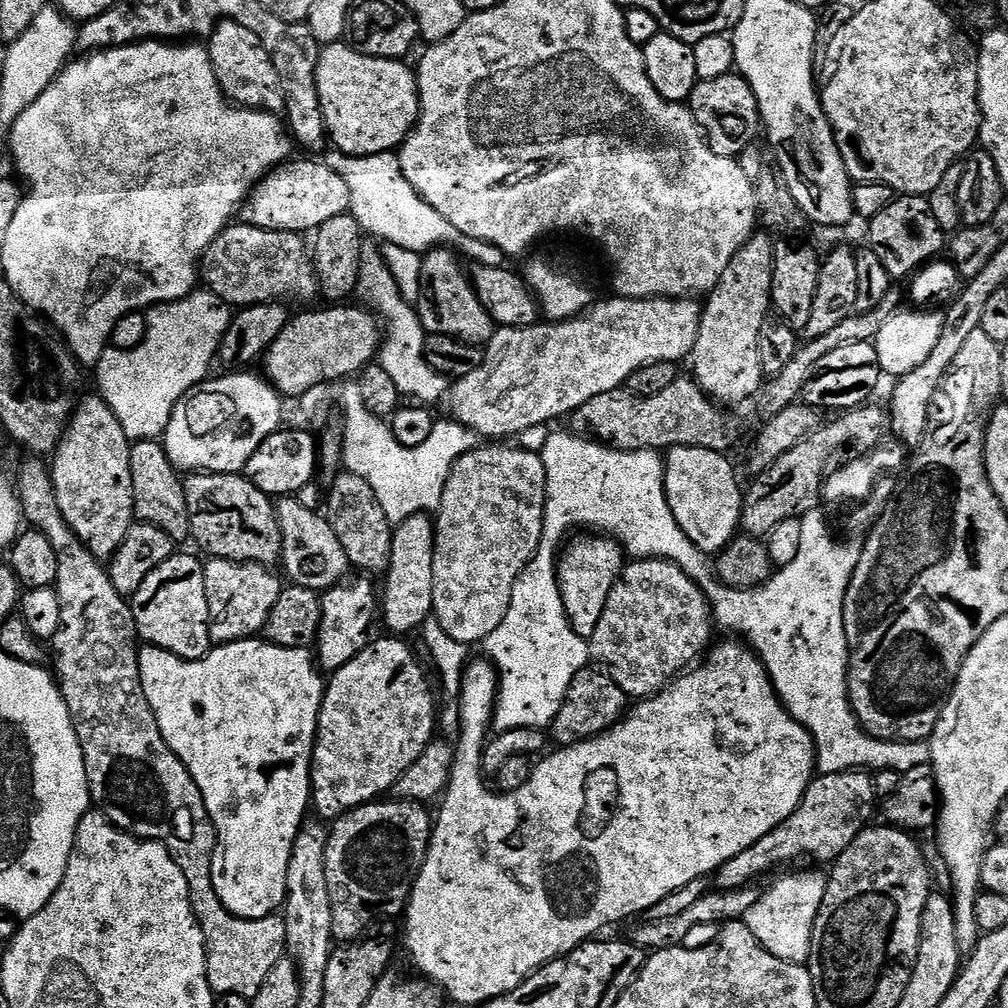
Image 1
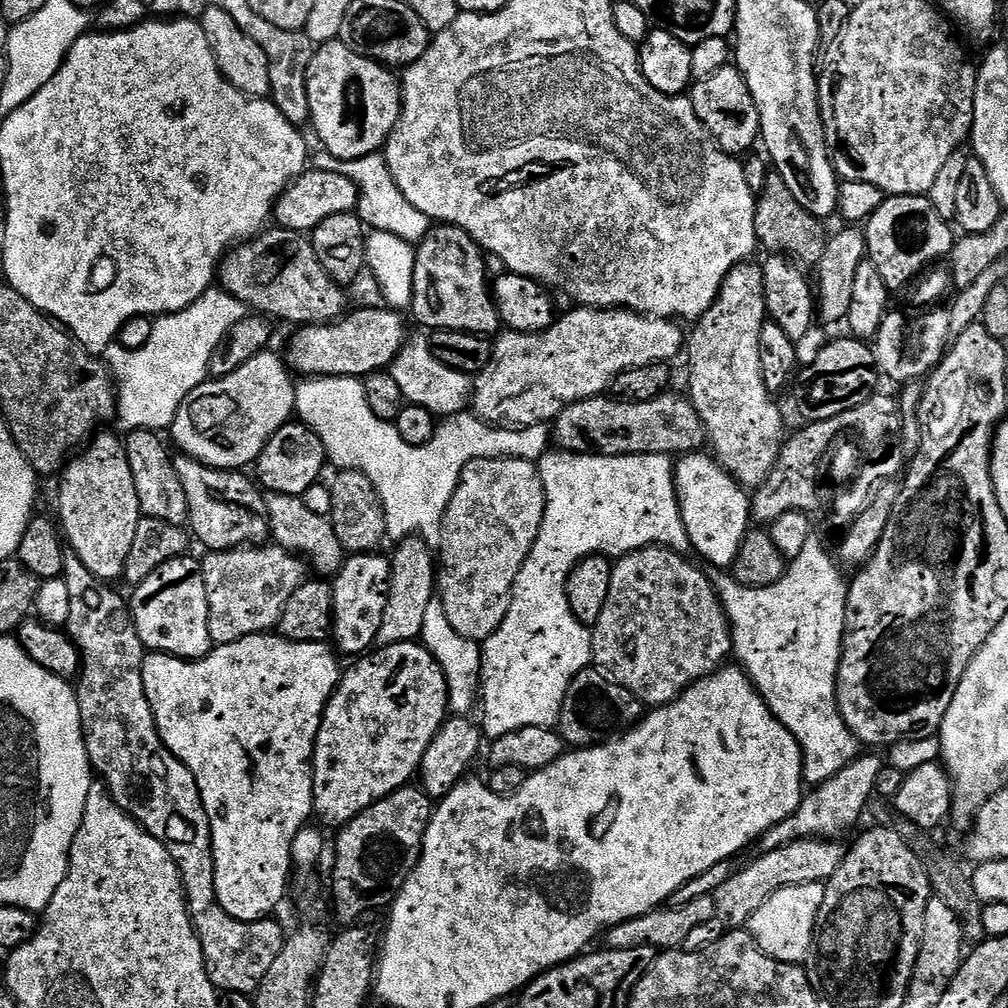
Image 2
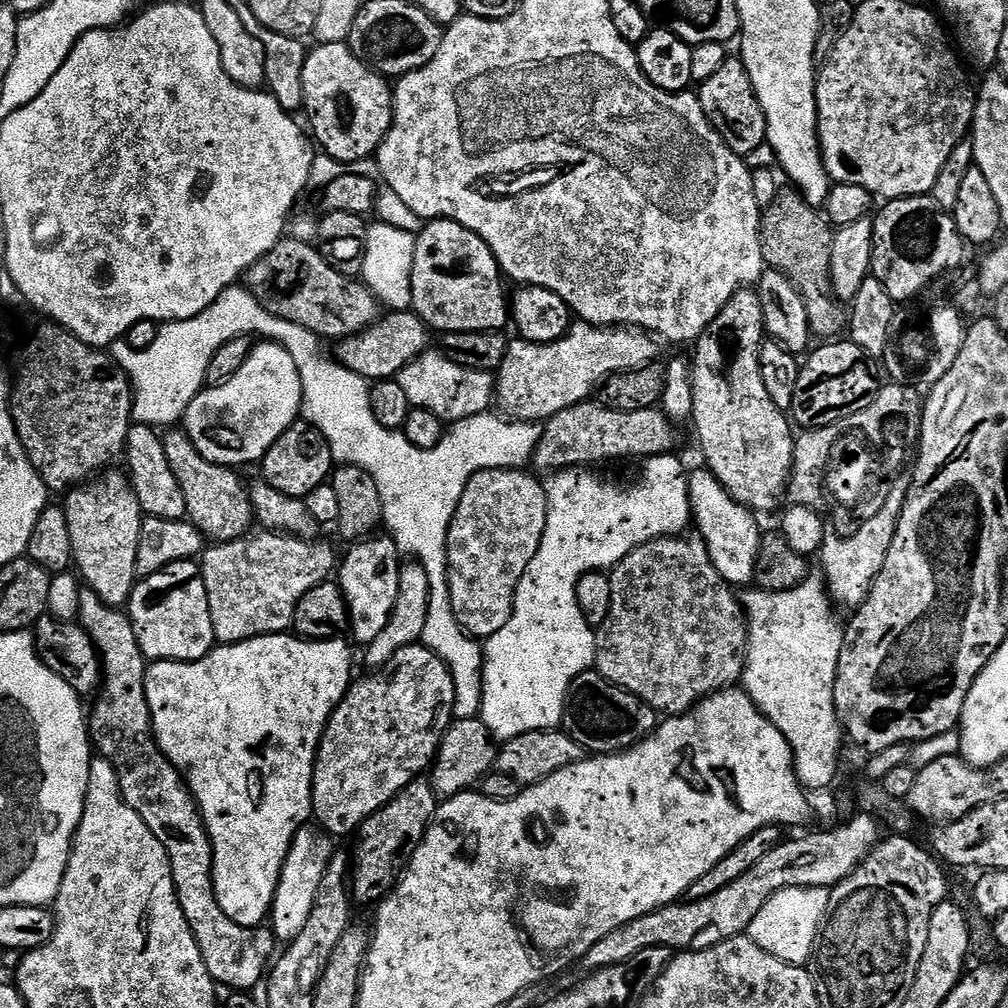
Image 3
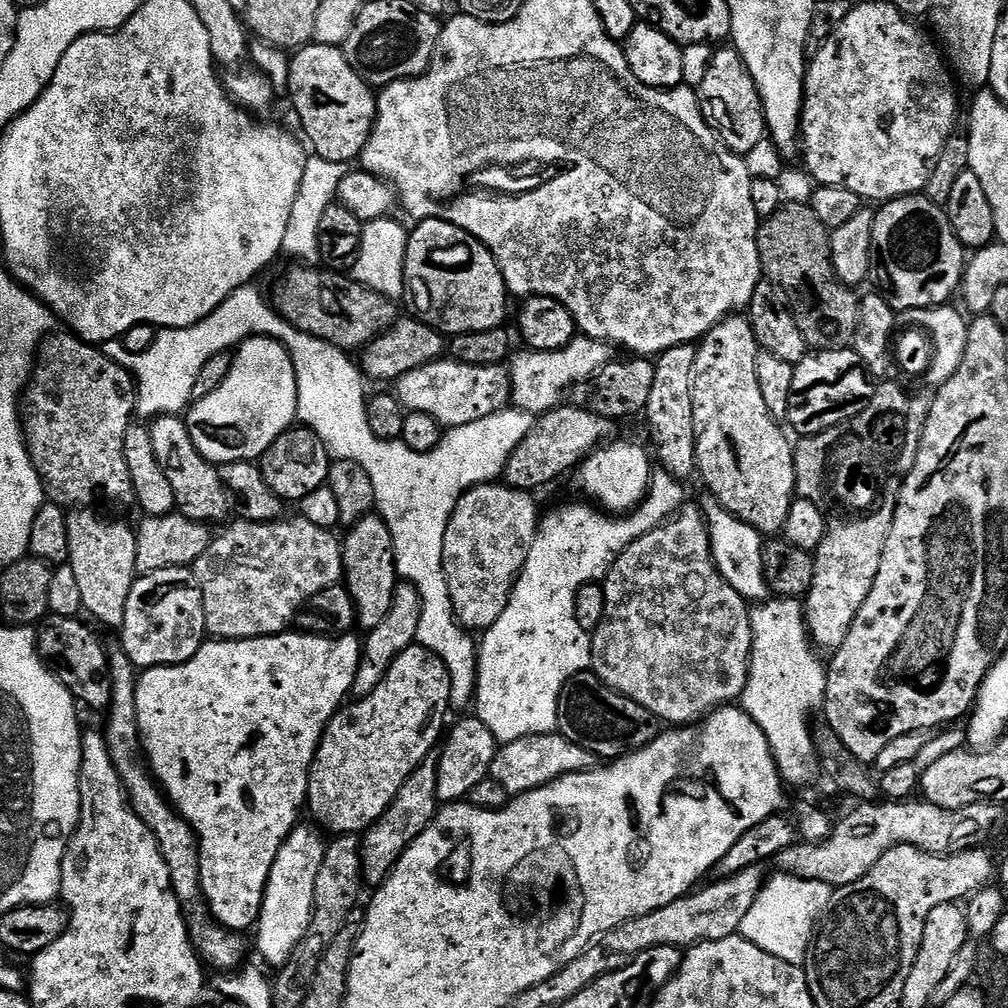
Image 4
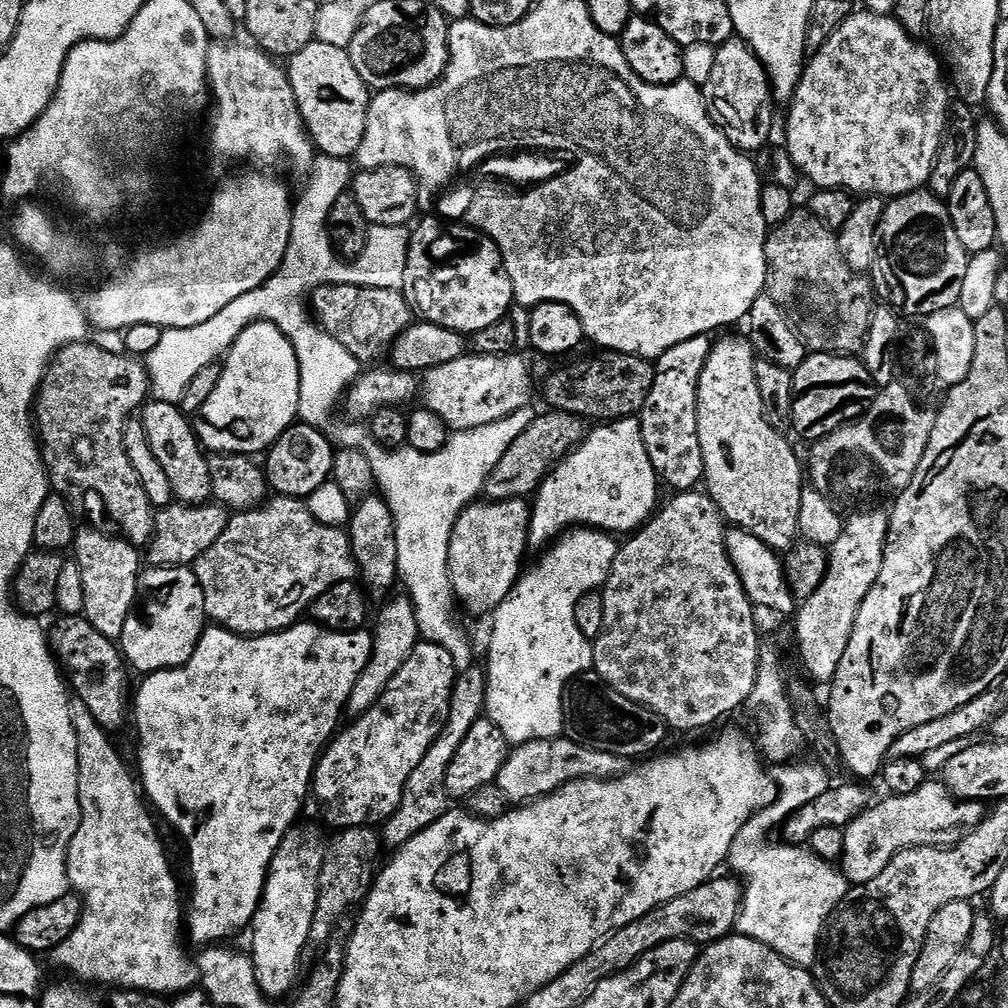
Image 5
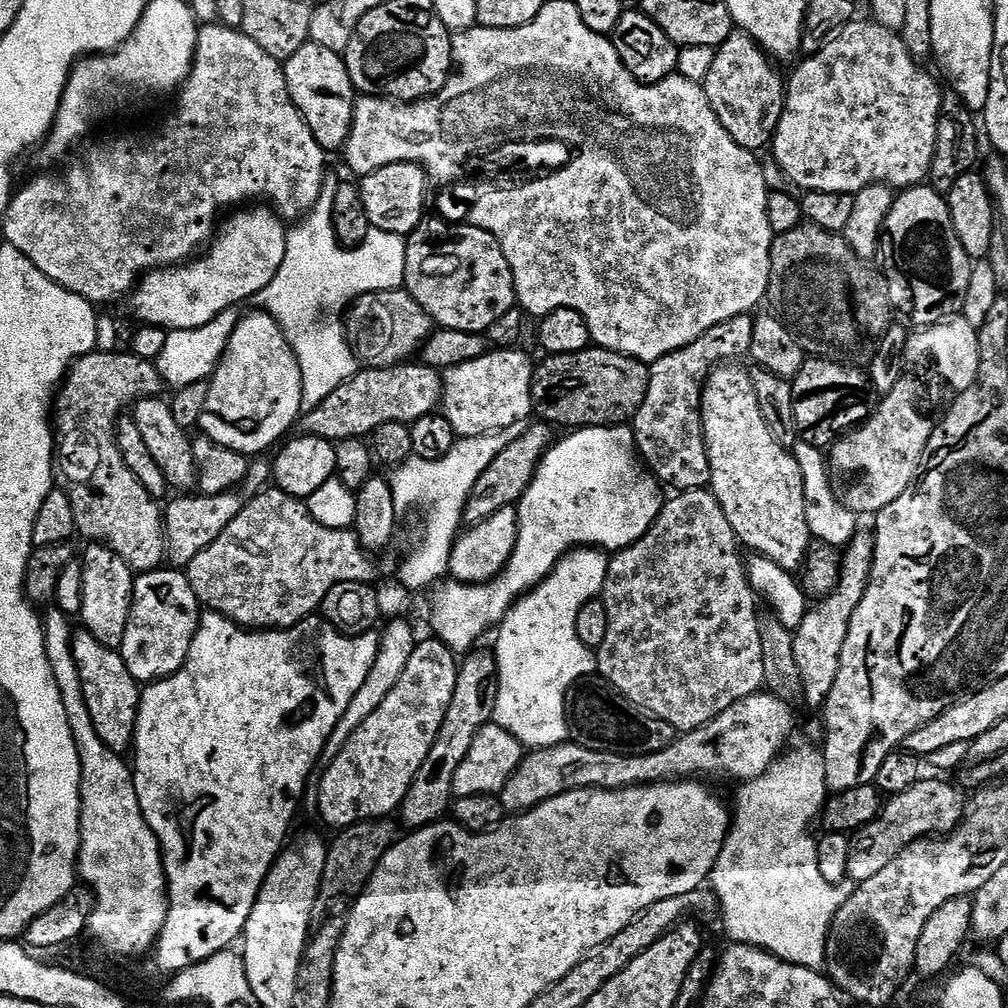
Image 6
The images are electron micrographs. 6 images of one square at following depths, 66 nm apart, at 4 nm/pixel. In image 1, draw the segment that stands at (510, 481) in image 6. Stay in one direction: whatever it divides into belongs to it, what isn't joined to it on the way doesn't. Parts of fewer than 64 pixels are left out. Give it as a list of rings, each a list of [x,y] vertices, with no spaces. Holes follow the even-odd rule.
[[[679,378],[652,397],[635,396],[624,388],[615,388],[598,398],[590,398],[571,413],[571,431],[588,434],[601,444],[618,451],[669,450],[674,447],[704,447],[721,453],[736,444],[736,424],[725,409],[701,390],[695,379]]]

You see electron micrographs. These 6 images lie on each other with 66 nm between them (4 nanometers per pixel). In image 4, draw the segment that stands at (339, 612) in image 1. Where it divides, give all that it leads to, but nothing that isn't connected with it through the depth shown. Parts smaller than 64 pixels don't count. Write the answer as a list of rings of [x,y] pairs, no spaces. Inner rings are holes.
[[[379,514],[362,518],[357,524],[347,529],[348,537],[342,540],[344,557],[344,578],[348,593],[356,607],[356,623],[365,633],[372,632],[390,614],[394,602],[398,577],[396,575],[396,555],[394,538],[390,538],[390,526]]]

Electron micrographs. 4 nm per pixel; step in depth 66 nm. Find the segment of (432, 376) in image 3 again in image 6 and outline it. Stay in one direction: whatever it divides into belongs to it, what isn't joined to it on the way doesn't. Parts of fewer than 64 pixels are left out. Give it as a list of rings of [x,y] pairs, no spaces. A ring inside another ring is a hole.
[[[516,348],[489,350],[482,358],[474,358],[474,362],[462,362],[462,366],[443,369],[442,415],[450,422],[457,437],[500,432],[515,424],[524,424],[533,415],[534,361],[520,351]]]

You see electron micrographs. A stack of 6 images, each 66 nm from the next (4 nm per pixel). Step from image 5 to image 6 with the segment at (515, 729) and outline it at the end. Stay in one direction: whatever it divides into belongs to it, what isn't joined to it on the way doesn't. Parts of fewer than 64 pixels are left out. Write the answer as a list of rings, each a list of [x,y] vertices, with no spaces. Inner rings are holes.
[[[575,548],[554,566],[552,573],[531,592],[525,592],[513,604],[495,633],[496,645],[496,705],[492,720],[502,730],[514,734],[525,749],[549,748],[565,743],[569,739],[568,723],[564,713],[564,699],[569,688],[577,680],[591,677],[597,671],[596,653],[582,646],[576,633],[578,610],[586,602],[597,599],[604,591],[604,575],[608,573],[609,557],[599,548]]]

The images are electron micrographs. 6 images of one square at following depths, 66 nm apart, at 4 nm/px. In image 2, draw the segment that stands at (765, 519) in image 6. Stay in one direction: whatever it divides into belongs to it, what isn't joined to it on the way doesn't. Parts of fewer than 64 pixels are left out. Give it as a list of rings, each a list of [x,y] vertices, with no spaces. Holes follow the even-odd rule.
[[[745,262],[735,265],[729,273],[726,274],[725,280],[721,284],[720,292],[717,294],[715,302],[706,310],[703,317],[695,321],[696,328],[686,340],[686,356],[688,352],[688,389],[687,395],[690,397],[692,405],[696,407],[698,418],[704,424],[707,443],[712,444],[710,449],[711,455],[715,457],[717,463],[721,465],[740,484],[745,490],[757,490],[766,482],[768,475],[776,464],[780,456],[782,441],[785,439],[784,434],[784,416],[780,413],[780,408],[776,404],[771,404],[770,393],[766,390],[766,382],[762,382],[762,362],[758,358],[758,334],[762,334],[762,326],[766,322],[766,302],[764,301],[764,269],[759,263]]]

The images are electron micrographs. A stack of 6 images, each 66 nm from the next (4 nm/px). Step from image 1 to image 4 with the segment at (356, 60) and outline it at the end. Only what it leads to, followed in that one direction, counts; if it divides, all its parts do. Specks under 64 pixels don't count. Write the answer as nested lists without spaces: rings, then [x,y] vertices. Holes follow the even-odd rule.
[[[305,44],[291,57],[287,91],[296,103],[296,116],[312,143],[311,151],[330,162],[347,165],[364,151],[376,121],[373,85],[365,82],[350,66],[343,47],[335,44]]]

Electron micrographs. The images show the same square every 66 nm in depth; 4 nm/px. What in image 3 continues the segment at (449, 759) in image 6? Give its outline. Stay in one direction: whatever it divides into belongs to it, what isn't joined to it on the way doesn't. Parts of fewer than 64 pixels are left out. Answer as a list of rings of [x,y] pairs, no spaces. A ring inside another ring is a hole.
[[[417,778],[411,780],[389,804],[382,806],[382,810],[366,818],[355,837],[356,849],[350,852],[350,896],[357,905],[379,905],[396,887],[408,861],[412,859],[413,850],[424,840],[437,807],[438,797],[431,783]]]

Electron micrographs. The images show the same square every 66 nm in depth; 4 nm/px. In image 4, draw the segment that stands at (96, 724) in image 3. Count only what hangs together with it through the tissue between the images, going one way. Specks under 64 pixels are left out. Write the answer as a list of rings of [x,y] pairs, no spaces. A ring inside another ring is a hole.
[[[116,650],[109,655],[108,664],[112,667],[112,704],[106,709],[108,725],[102,728],[104,741],[108,747],[110,758],[114,762],[114,770],[118,770],[120,781],[124,784],[124,790],[128,793],[128,802],[132,805],[137,814],[142,818],[142,822],[148,825],[149,830],[156,836],[156,841],[160,843],[162,854],[166,858],[166,866],[170,870],[170,882],[174,894],[180,903],[180,909],[184,911],[184,920],[188,923],[188,935],[192,938],[192,946],[196,949],[201,961],[209,969],[216,970],[236,970],[245,963],[244,940],[239,931],[225,928],[224,925],[216,921],[216,917],[208,908],[208,900],[204,896],[204,891],[200,885],[200,841],[196,838],[196,831],[192,829],[184,820],[184,817],[172,807],[167,796],[164,795],[157,779],[152,775],[152,769],[148,766],[148,757],[144,751],[144,741],[140,738],[140,727],[138,726],[138,710],[136,709],[136,681],[138,679],[138,669],[130,662],[130,658],[123,650]]]

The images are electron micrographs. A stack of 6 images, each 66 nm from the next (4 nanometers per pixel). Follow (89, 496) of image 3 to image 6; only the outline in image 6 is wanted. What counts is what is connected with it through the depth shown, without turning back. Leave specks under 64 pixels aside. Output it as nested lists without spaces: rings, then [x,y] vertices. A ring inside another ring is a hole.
[[[95,542],[87,545],[84,556],[82,555],[82,606],[78,613],[83,631],[94,634],[102,646],[119,650],[122,646],[124,631],[130,618],[132,609],[132,585],[134,573],[132,567],[118,554],[109,548]]]

